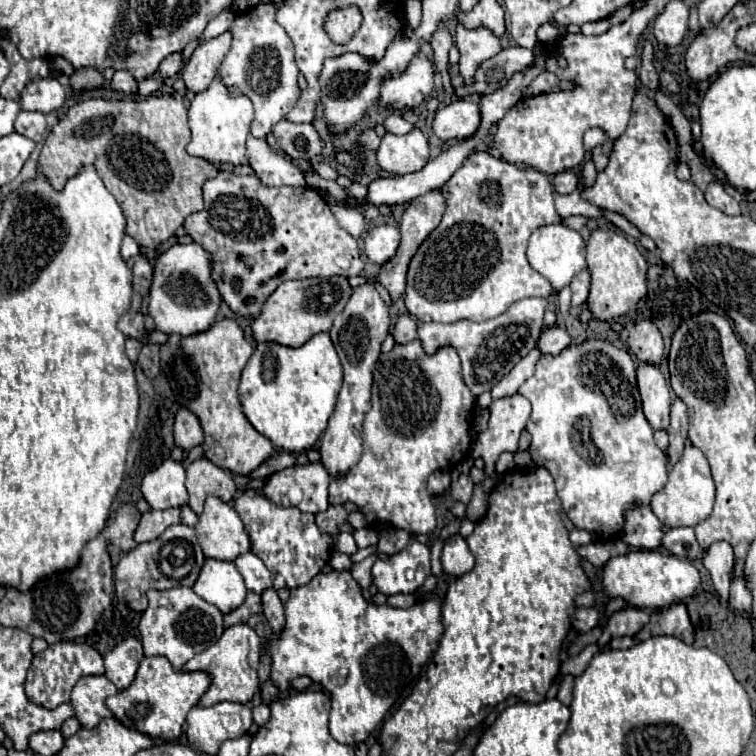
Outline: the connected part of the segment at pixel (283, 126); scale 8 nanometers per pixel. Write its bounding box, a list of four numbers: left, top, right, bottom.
[274,119,322,161]

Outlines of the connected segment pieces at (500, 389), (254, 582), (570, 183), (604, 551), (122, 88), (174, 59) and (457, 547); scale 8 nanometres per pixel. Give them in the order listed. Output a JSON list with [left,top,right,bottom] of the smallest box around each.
[[492,349,540,399],[234,551,272,595],[554,171,578,195],[576,539,628,567],[110,71,137,94],[158,53,182,79],[442,535,474,575]]

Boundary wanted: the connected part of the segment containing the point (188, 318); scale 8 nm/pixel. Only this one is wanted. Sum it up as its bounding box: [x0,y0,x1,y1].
[148,243,222,337]

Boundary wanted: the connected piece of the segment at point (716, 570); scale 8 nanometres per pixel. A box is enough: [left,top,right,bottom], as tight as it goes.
[702,541,734,603]

